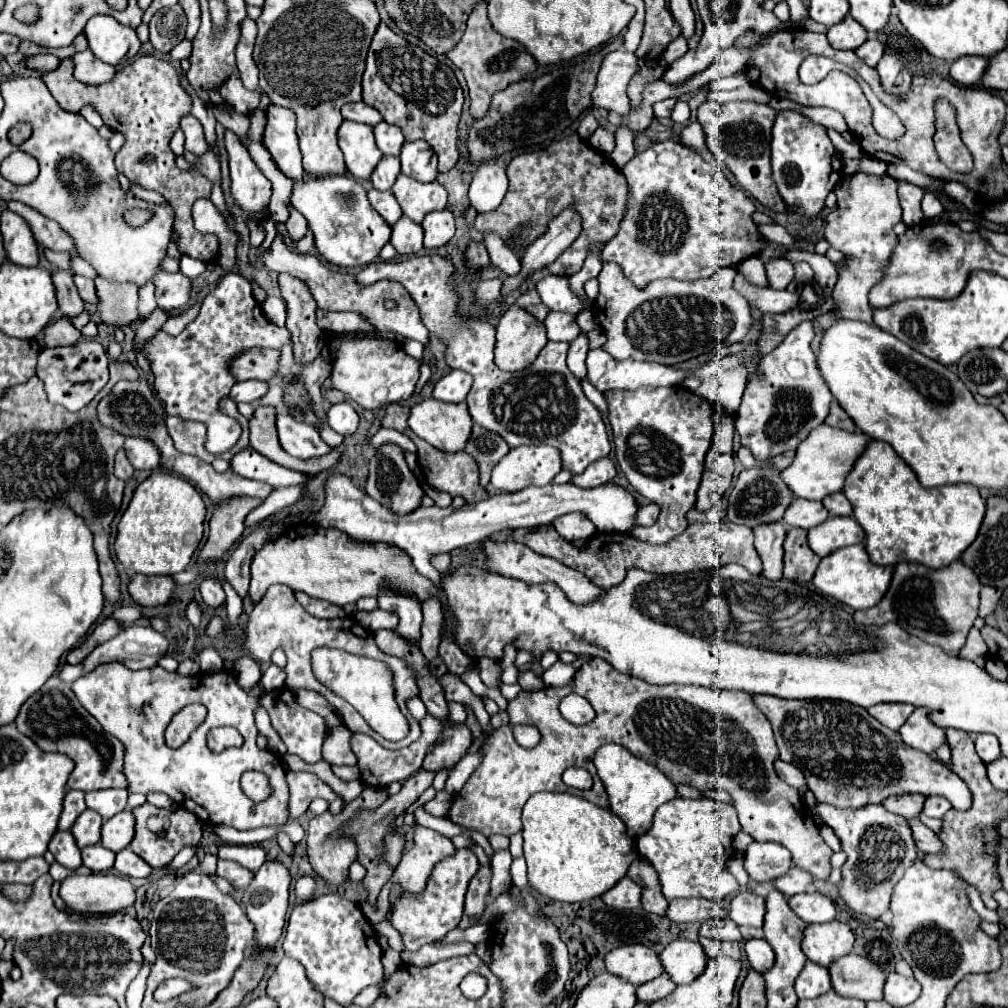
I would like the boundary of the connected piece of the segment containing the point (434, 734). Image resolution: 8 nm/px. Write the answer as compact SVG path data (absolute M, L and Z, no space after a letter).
M449 702L449 716L443 720L443 718L437 718L433 714L427 714L423 720L419 720L419 724L421 724L421 738L417 742L413 742L411 746L403 748L403 750L385 750L375 740L371 740L367 734L355 732L351 736L351 748L353 748L355 756L357 756L357 766L361 770L361 782L365 786L371 786L371 788L385 788L391 782L407 780L409 776L413 776L415 772L421 770L421 764L423 764L423 758L425 758L427 750L443 736L443 728L451 728L455 724L463 724L465 718L467 718L465 706L457 704L457 702Z

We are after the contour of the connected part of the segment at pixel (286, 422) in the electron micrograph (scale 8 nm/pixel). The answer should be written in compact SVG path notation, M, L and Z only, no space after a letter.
M277 414L277 434L281 448L301 460L321 456L331 450L311 424L295 420L289 414Z

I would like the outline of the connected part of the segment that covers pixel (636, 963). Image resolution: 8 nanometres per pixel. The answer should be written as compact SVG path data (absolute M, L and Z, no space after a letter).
M625 944L613 948L605 956L605 968L635 986L649 982L663 972L657 954L643 944Z

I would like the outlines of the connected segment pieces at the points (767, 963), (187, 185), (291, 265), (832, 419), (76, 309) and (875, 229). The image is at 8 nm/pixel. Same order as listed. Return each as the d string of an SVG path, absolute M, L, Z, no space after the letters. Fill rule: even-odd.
M751 938L745 942L745 954L747 954L747 960L751 964L753 970L757 972L767 972L773 962L775 962L775 954L773 954L773 948L761 940L761 938Z
M141 56L119 70L113 82L91 86L79 82L73 76L73 60L67 58L59 64L57 70L43 74L43 82L63 110L79 112L83 106L91 104L111 130L125 136L123 148L115 154L117 170L123 172L131 182L165 196L165 200L175 210L175 232L179 234L177 248L181 254L203 262L215 262L219 258L219 238L213 234L197 232L191 218L195 200L209 198L213 184L199 172L181 170L175 164L175 154L169 146L173 132L179 128L179 120L191 110L191 98L179 86L175 66L155 56Z
M277 236L269 248L269 252L263 252L259 256L259 260L263 260L267 264L269 270L275 272L287 272L295 278L299 278L301 282L305 282L309 286L309 292L313 296L313 300L317 302L317 306L321 310L333 310L333 312L357 312L361 314L371 326L375 326L377 332L393 332L393 334L401 334L405 338L413 338L421 344L427 342L429 338L429 330L421 324L421 316L419 316L419 308L417 304L413 304L413 298L409 298L409 292L405 292L405 288L401 288L401 284L393 282L393 280L381 280L377 284L373 284L373 288L357 288L357 284L353 284L353 280L349 280L351 274L343 274L343 272L333 272L327 266L323 266L323 262L313 256L313 254L299 254L293 250L287 250L285 244L281 242L281 238ZM393 300L397 306L395 308L385 308L385 302Z
M831 402L831 410L829 410L829 416L825 418L825 424L833 426L833 428L841 428L841 430L855 430L855 424L853 420L849 418L849 414L839 406L839 402Z
M51 268L51 280L55 284L59 310L67 316L77 316L83 312L83 300L77 294L77 286L73 284L73 276L67 270Z
M857 172L853 176L843 178L837 184L835 194L837 208L827 216L825 238L833 248L841 250L845 256L851 256L853 260L849 260L847 266L839 272L839 280L833 288L831 298L837 304L837 314L841 318L875 324L873 308L867 302L867 292L883 276L881 268L887 264L887 258L891 256L897 244L893 226L901 222L901 206L897 200L895 180L887 174L867 176Z

